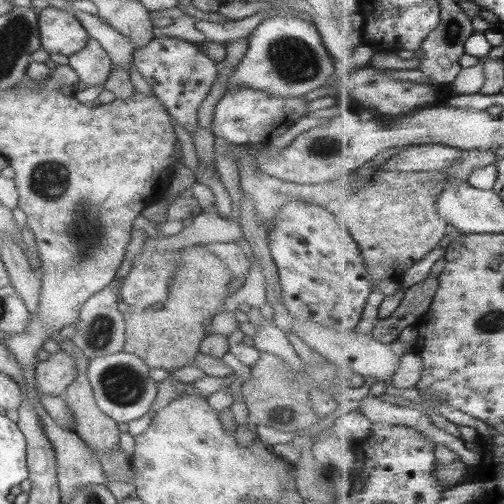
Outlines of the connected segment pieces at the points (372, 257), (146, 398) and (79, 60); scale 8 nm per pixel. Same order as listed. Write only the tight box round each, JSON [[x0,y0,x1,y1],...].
[[325,149,499,284],[84,352,157,422],[68,37,112,87]]

